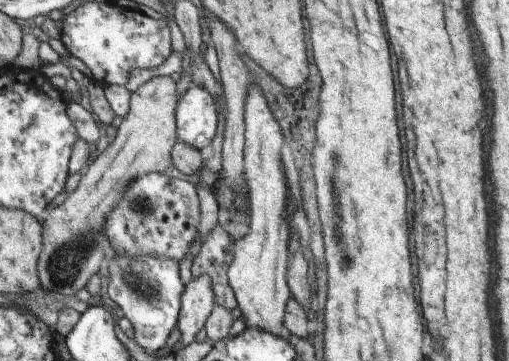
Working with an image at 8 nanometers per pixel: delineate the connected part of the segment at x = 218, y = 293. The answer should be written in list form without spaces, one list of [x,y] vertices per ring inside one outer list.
[[[216,224],[200,246],[198,255],[188,265],[188,277],[192,279],[198,279],[202,275],[209,277],[213,304],[229,312],[237,305],[227,278],[228,267],[234,258],[233,240]]]

